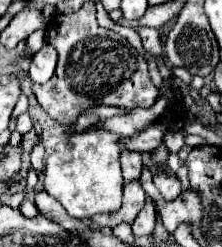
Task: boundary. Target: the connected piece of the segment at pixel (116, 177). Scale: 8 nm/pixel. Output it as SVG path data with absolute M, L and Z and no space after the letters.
M153 123L143 133L133 135L125 141L115 141L115 135L109 131L87 129L83 133L71 135L69 143L57 143L55 151L47 157L45 163L45 191L57 199L65 211L75 219L87 219L97 213L111 213L121 207L123 199L123 177L119 155L123 147L135 151L153 151L161 145L161 137L167 131L165 125Z

